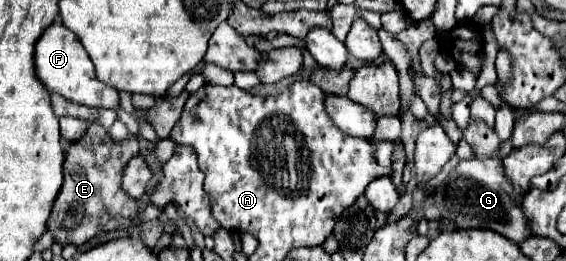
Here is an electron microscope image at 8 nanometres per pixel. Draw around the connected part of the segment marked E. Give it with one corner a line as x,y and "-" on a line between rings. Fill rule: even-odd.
90,123
84,137
72,143
70,159
64,161
64,185
48,219
48,231
56,243
82,245
100,231
130,227
130,217
138,213
138,205
122,191
122,171
134,155
138,155
138,139
134,135
124,141
112,141
98,123

